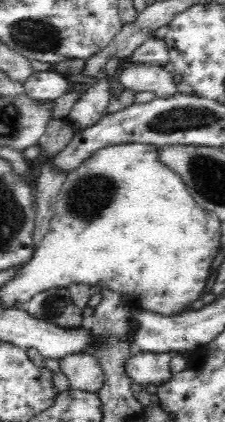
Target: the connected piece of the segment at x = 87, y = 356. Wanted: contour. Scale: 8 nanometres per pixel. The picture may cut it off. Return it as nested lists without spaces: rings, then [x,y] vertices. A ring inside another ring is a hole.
[[[76,353],[60,359],[61,369],[70,381],[70,387],[98,392],[103,385],[103,368],[92,353]]]

